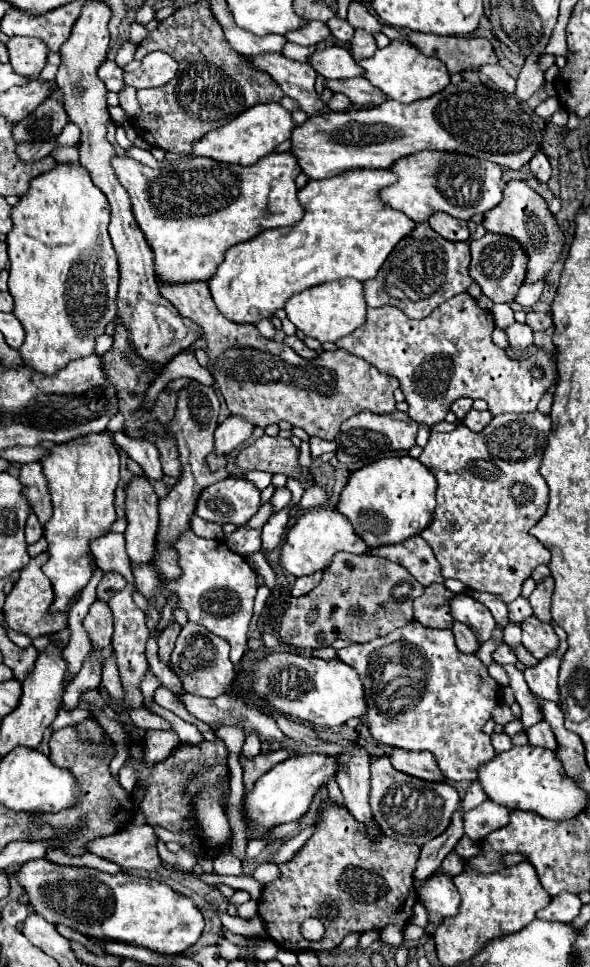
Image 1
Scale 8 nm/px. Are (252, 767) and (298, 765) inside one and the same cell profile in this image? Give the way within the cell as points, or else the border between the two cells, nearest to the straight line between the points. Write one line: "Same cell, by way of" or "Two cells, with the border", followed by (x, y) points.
Two cells, with the border (246, 797), (253, 789), (255, 782), (263, 774), (269, 772), (275, 764), (280, 764), (295, 755)

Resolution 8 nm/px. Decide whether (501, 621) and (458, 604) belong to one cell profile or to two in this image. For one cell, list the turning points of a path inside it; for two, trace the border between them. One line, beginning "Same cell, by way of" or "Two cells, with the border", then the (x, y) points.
Two cells, with the border (467, 592), (468, 595), (484, 604), (491, 611), (496, 625)

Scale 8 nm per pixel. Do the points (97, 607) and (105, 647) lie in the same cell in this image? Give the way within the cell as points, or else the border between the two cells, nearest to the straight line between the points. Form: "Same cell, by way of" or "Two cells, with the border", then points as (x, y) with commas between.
Same cell, by way of (100, 632)

